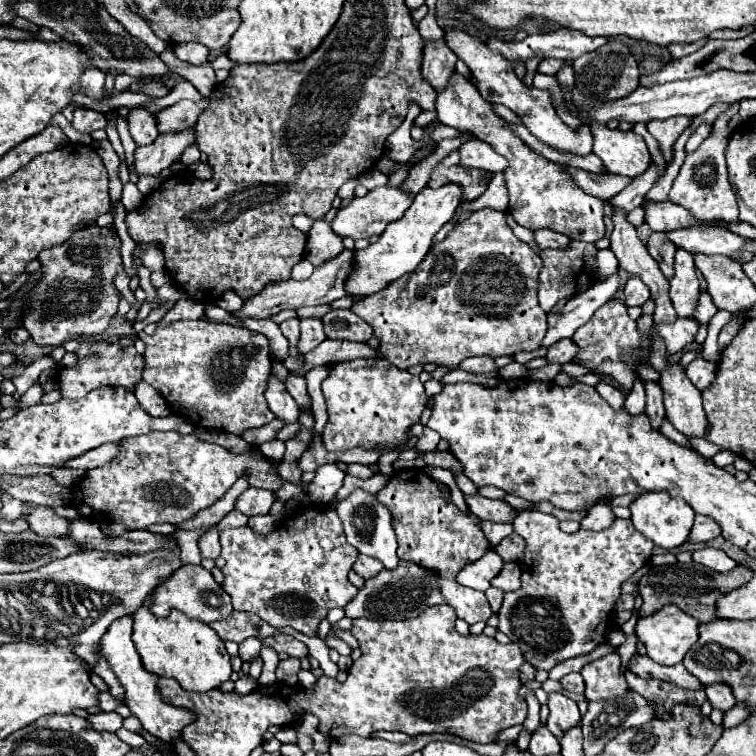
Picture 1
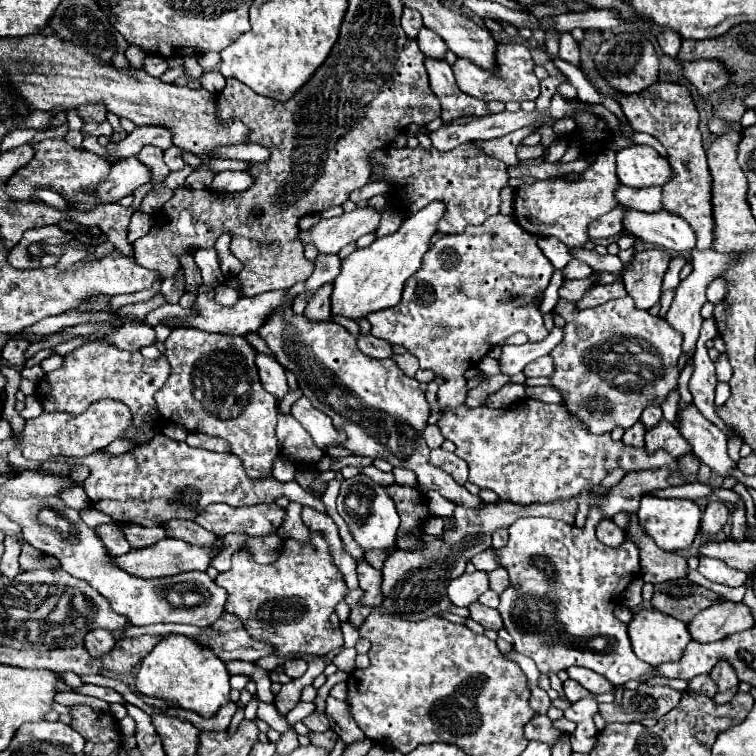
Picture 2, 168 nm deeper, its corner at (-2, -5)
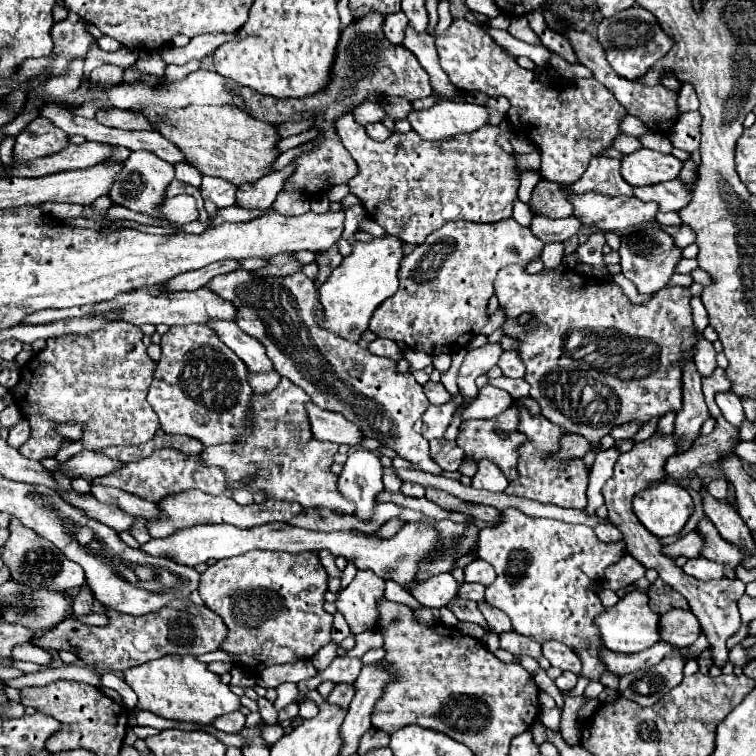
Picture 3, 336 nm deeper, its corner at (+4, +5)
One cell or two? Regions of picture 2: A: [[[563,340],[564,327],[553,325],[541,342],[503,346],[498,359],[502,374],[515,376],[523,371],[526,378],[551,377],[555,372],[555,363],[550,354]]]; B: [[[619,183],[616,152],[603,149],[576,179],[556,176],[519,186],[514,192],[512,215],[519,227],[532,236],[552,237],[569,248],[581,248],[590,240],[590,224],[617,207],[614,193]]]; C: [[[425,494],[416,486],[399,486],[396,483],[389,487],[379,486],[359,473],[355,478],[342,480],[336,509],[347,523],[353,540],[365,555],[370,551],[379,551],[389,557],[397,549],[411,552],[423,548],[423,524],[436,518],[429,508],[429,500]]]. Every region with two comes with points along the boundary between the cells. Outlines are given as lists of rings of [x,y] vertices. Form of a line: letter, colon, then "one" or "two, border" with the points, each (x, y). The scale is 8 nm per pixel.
A: two, border (549, 355), (545, 354), (534, 359), (523, 370)
B: one
C: two, border (386, 487), (386, 494), (392, 500), (399, 517), (396, 532), (396, 546), (398, 548)

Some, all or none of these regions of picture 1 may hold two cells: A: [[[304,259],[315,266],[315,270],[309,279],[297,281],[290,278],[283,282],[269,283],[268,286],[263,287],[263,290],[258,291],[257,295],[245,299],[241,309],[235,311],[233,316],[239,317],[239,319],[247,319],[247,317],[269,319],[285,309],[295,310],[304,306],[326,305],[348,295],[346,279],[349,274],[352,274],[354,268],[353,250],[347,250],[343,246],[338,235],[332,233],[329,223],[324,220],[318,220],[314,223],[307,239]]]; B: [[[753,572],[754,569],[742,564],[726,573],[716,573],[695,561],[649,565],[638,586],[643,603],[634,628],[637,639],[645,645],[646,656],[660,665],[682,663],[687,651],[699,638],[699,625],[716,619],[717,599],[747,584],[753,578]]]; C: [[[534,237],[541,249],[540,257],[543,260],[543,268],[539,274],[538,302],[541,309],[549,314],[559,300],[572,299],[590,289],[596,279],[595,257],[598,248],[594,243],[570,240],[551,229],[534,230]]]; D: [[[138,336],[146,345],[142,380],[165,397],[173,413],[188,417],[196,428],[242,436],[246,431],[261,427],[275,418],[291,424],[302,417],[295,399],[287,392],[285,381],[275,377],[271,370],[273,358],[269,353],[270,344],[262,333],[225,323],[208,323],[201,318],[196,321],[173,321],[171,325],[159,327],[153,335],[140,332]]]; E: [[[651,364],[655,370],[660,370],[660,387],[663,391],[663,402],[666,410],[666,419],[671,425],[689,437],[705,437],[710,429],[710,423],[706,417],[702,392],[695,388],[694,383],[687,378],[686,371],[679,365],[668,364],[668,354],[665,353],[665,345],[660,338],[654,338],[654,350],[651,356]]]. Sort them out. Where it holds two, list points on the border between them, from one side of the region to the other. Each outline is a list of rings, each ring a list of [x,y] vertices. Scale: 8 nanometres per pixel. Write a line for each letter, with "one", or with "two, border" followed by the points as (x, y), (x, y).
A: two, border (345, 247), (338, 255), (319, 264), (315, 268)
B: two, border (639, 616), (650, 614), (669, 603), (678, 606), (700, 623)
C: two, border (570, 240), (565, 248), (546, 248), (541, 250)
D: two, border (270, 369), (263, 395), (268, 408), (276, 417)
E: one

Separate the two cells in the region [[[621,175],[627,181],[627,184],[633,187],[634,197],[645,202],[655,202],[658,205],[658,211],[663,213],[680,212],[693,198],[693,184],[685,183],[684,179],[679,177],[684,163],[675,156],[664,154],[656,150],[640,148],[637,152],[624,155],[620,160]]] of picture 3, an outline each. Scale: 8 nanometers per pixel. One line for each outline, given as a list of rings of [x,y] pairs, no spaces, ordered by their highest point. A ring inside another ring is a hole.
[[[640,148],[620,160],[621,175],[632,187],[652,186],[679,177],[684,163],[675,156]]]
[[[680,177],[657,185],[633,187],[634,197],[645,202],[655,202],[663,213],[680,212],[693,198],[693,184]]]

